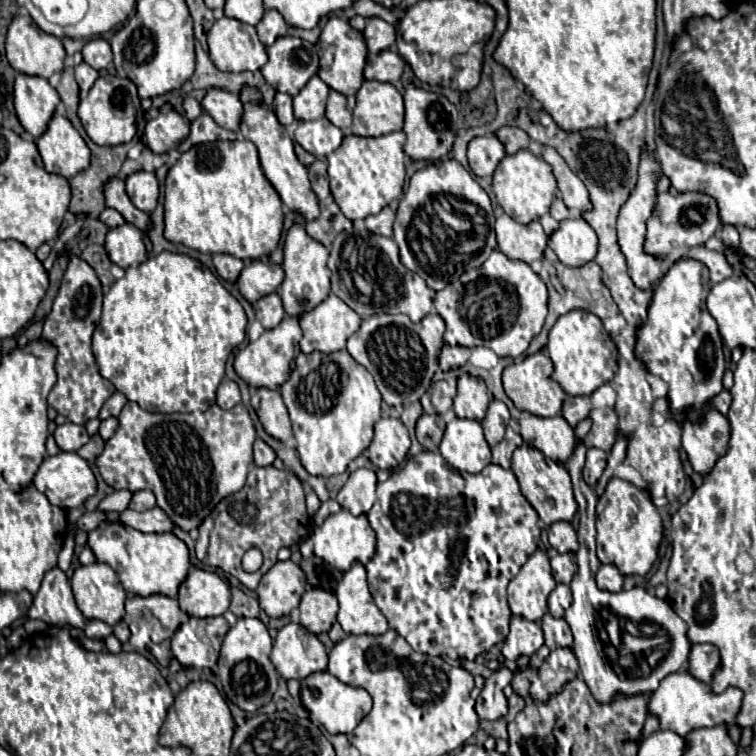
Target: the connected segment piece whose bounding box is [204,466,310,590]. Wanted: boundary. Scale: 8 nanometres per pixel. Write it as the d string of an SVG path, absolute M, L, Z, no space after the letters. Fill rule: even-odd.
M252 466L248 480L242 490L226 496L210 512L214 528L208 536L208 552L204 564L222 568L224 572L238 578L246 588L256 590L260 578L278 562L276 554L280 548L294 542L302 542L310 534L310 516L304 504L304 490L294 472L278 470L274 466ZM248 548L260 548L264 554L264 564L258 572L244 572L240 560Z

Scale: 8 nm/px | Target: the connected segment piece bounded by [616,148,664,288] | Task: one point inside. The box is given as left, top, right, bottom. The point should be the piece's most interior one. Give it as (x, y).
(644, 269)

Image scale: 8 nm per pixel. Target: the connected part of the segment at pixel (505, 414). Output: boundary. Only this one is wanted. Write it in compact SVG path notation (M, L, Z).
M492 400L486 412L486 418L482 420L482 428L484 428L484 436L486 442L490 446L498 444L504 438L504 430L510 424L510 410L504 402L500 400Z

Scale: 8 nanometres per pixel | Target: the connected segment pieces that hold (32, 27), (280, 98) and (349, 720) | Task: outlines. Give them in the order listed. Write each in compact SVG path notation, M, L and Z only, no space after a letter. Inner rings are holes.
M18 14L12 20L12 24L8 26L8 34L6 34L6 58L8 58L10 66L14 70L22 72L22 74L50 78L52 72L62 72L66 52L64 52L62 42L56 36L42 32L28 14Z
M276 92L276 98L274 98L272 108L274 108L278 120L280 120L284 126L288 126L288 124L292 124L292 122L296 120L296 118L294 118L294 112L292 112L292 98L290 98L288 94Z
M328 670L314 672L308 678L304 678L300 682L300 698L302 698L302 706L310 714L310 720L314 724L318 722L320 726L324 726L326 732L330 734L350 734L372 708L372 698L364 688L344 684Z

